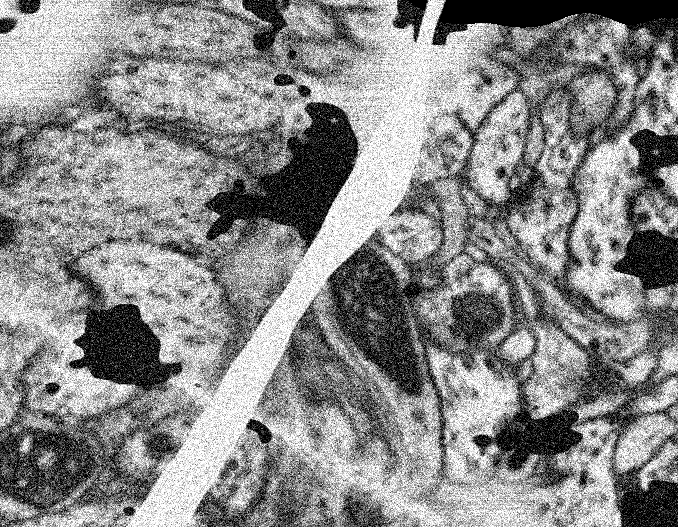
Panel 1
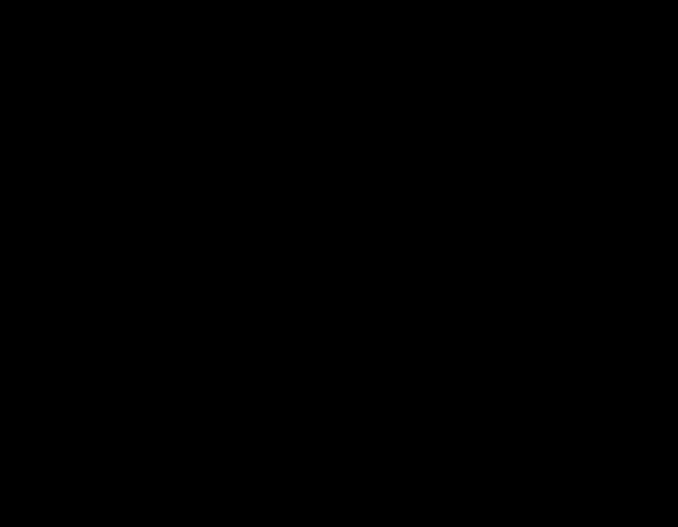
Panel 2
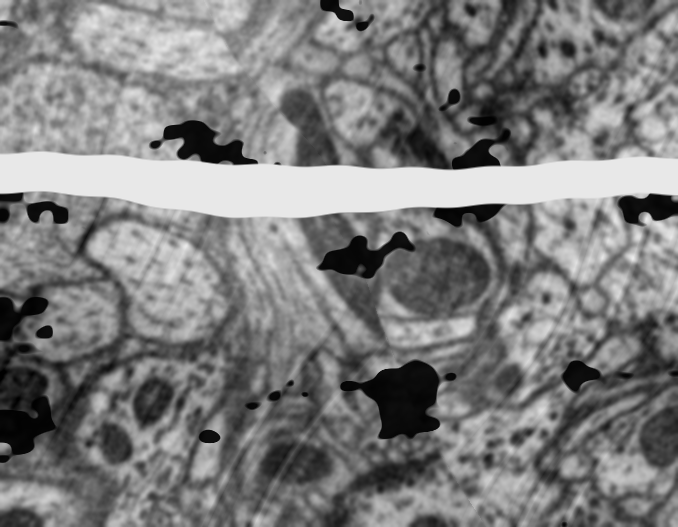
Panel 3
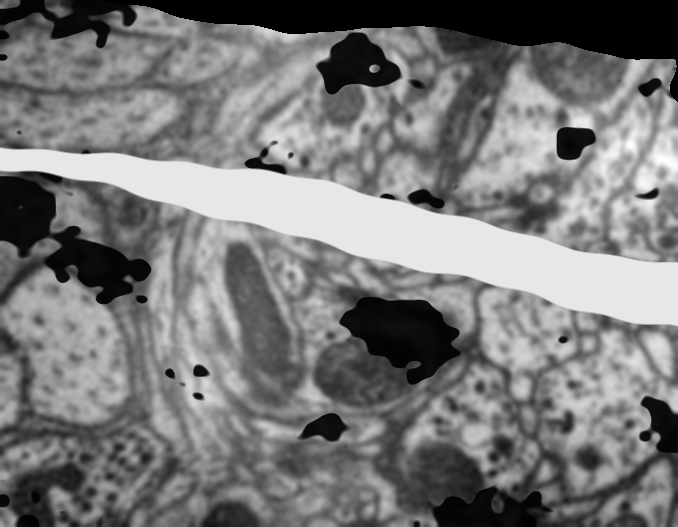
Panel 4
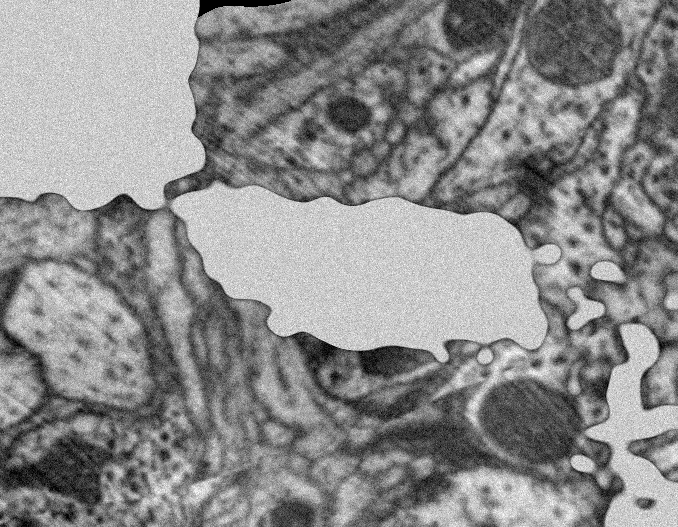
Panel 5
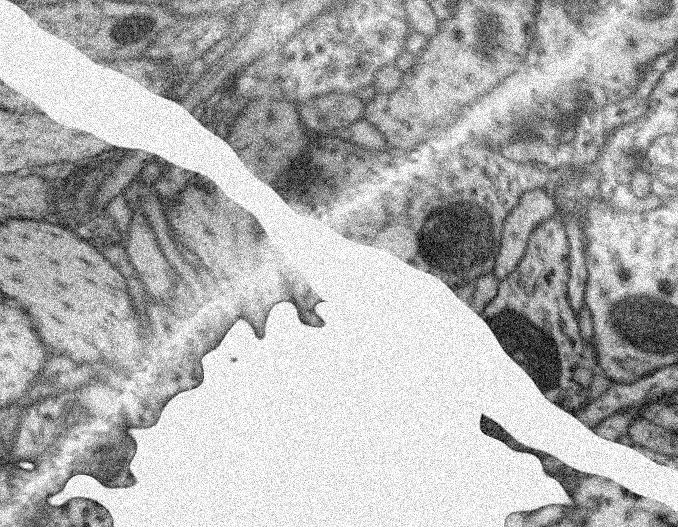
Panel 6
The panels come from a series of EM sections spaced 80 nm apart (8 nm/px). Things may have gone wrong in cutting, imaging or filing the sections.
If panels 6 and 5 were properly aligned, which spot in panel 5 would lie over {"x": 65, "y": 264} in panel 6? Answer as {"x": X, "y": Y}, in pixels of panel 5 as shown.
{"x": 74, "y": 309}

